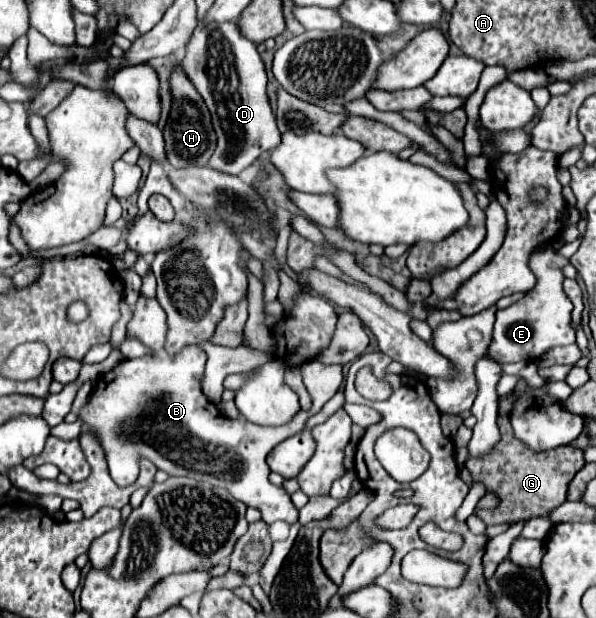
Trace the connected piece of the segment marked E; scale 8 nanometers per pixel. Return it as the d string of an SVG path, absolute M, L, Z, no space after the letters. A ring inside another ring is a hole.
M542 246L542 248L538 248L534 252L534 256L529 260L529 267L534 276L536 276L536 288L532 288L522 300L518 300L512 306L496 312L494 334L492 334L492 342L490 342L490 348L488 348L488 354L494 360L498 360L498 362L520 362L520 360L532 360L532 362L536 362L548 350L552 350L556 346L568 346L568 344L576 342L574 328L570 326L570 322L572 322L572 302L568 300L568 296L562 290L562 280L564 280L562 268L566 266L566 262L568 260L562 258L562 256L556 256L550 246Z

